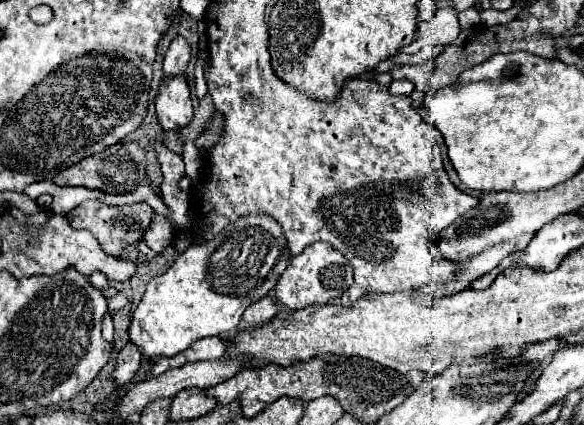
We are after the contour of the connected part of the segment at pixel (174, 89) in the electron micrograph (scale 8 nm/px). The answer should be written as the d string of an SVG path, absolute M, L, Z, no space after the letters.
M184 76L168 78L160 82L160 90L156 96L156 114L162 130L166 132L174 132L190 124L192 100Z

